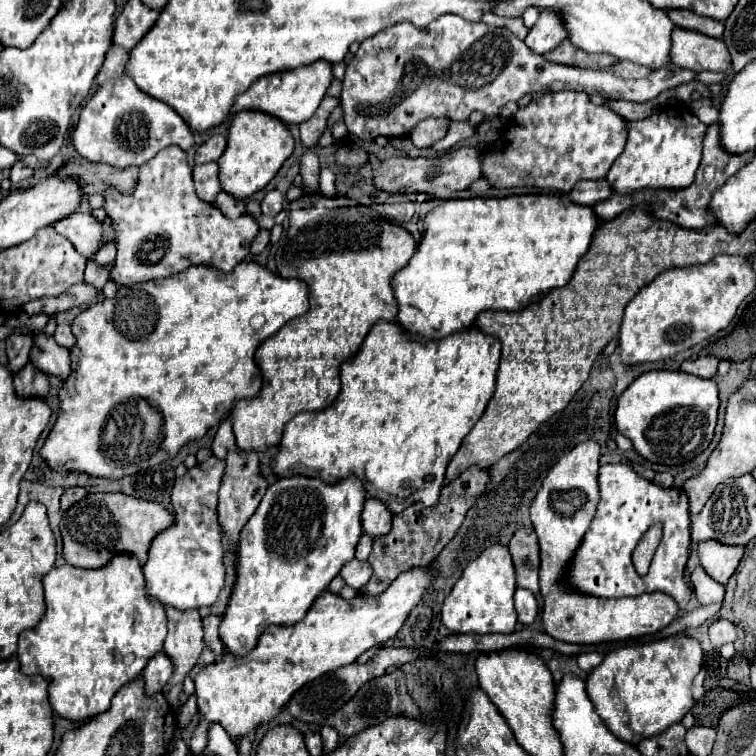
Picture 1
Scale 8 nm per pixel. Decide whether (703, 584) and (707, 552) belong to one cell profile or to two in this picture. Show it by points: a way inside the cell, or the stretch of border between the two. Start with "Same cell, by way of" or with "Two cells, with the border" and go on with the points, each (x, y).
Two cells, with the border (700, 566), (708, 573), (708, 576), (710, 576), (710, 578), (713, 578), (714, 580), (716, 580), (716, 582), (725, 585)

